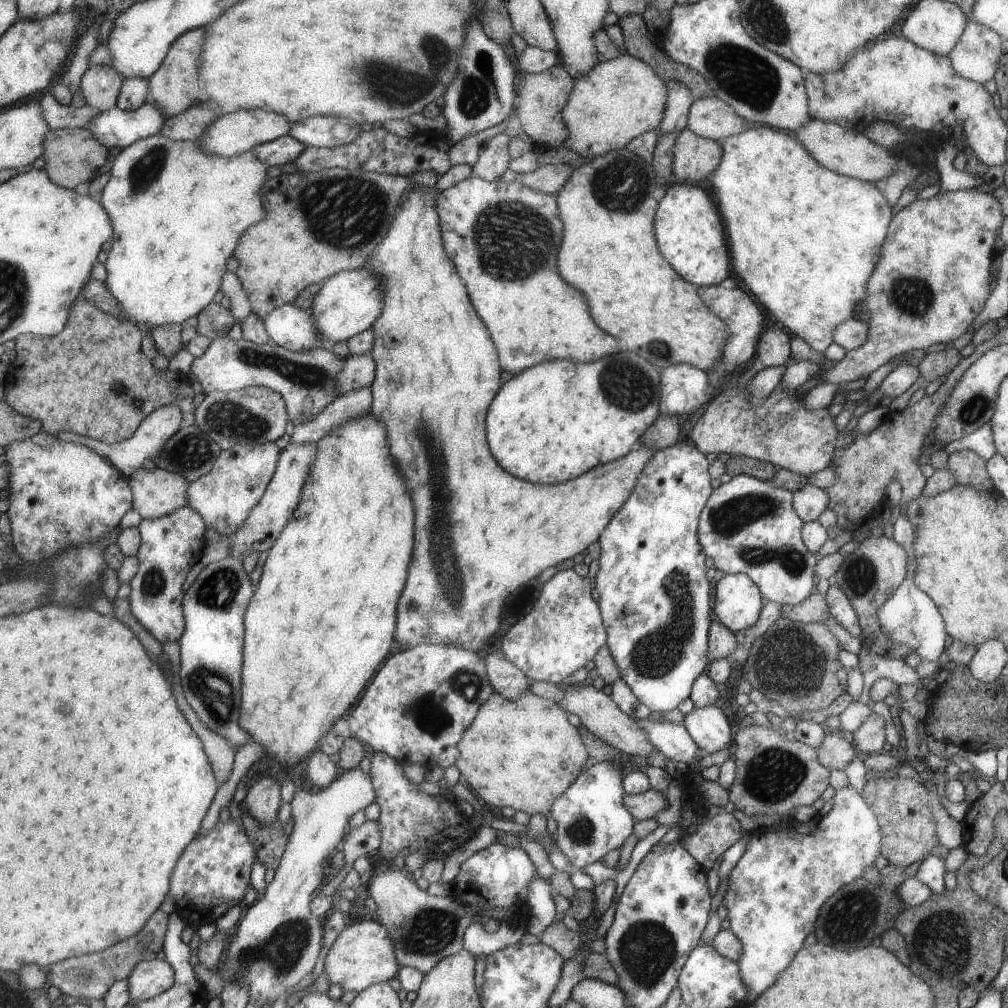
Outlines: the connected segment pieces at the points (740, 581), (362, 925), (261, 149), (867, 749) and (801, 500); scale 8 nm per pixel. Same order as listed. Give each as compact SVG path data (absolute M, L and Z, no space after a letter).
M725 574L716 586L714 614L725 628L736 634L758 623L762 594L746 574Z
M362 920L355 924L348 924L336 942L332 944L326 960L324 972L330 985L339 985L344 992L357 992L396 978L400 966L396 962L393 940L390 940L386 928L376 920Z
M285 135L280 136L275 140L258 144L258 146L254 146L251 151L252 154L267 167L282 167L283 165L296 160L306 148L307 147L304 146L302 142L298 142L296 138Z
M876 713L870 714L864 720L864 724L853 733L854 738L851 745L854 752L869 755L881 753L886 743L885 729L886 724L883 718Z
M808 484L793 493L793 506L802 521L813 522L819 520L824 510L829 508L829 494Z

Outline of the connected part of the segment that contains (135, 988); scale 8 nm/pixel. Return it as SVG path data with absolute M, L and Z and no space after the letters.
M171 956L164 960L153 959L136 964L128 978L131 1000L146 1001L173 987L176 982L173 968Z

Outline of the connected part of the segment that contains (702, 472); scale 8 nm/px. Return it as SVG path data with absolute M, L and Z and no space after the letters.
M680 440L674 446L656 451L656 454L646 464L646 468L642 468L642 476L638 476L636 488L630 494L630 498L626 500L626 504L622 506L617 515L610 520L609 527L605 529L605 532L602 532L599 540L602 554L599 559L600 570L594 582L596 583L596 594L598 595L598 604L601 605L602 617L605 618L605 625L608 626L609 630L609 644L607 646L616 666L618 666L622 680L628 684L632 694L640 700L640 703L648 706L651 712L669 712L674 708L681 707L693 692L694 680L697 680L708 666L709 656L706 656L706 652L709 652L708 628L711 628L710 622L712 622L710 620L712 608L710 608L708 600L710 600L712 588L710 588L710 580L706 576L706 568L710 564L704 564L704 562L709 562L709 559L698 539L701 513L705 510L710 496L713 495L708 466L712 466L708 462L708 458L688 440Z

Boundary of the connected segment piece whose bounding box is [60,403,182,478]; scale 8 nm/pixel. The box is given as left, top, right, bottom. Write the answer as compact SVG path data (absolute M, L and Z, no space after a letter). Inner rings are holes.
M172 403L168 406L158 408L152 415L142 420L141 426L137 429L137 432L131 438L124 440L124 442L112 445L75 433L64 433L60 438L63 441L76 442L76 444L84 444L84 446L94 448L96 452L100 452L102 456L106 456L115 466L118 466L118 468L122 470L122 473L126 474L127 478L130 478L132 474L138 472L138 470L144 466L144 461L146 459L153 460L154 456L160 452L160 448L166 444L168 438L171 438L180 430L181 425L182 412L180 412L180 408L176 408Z

